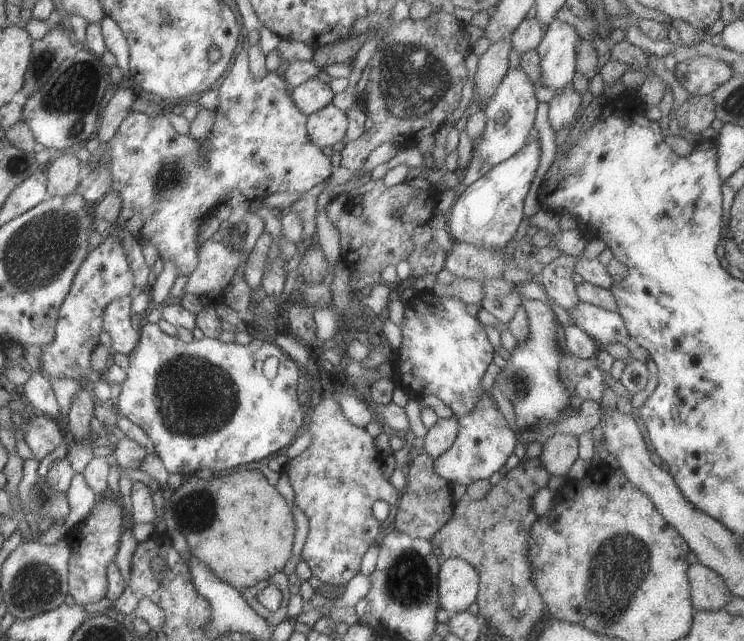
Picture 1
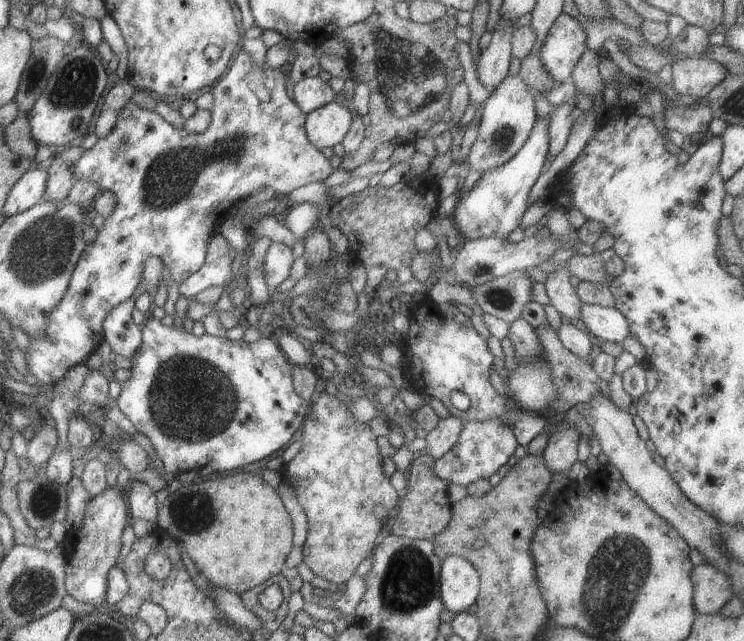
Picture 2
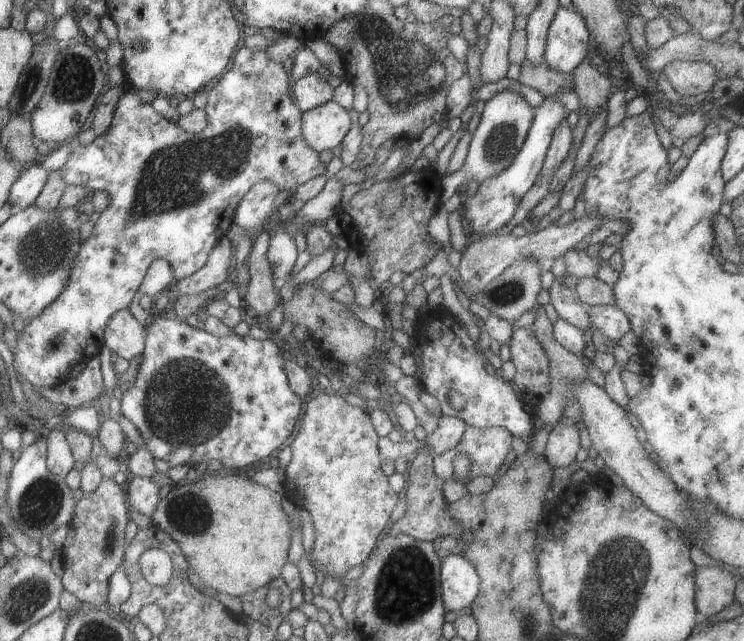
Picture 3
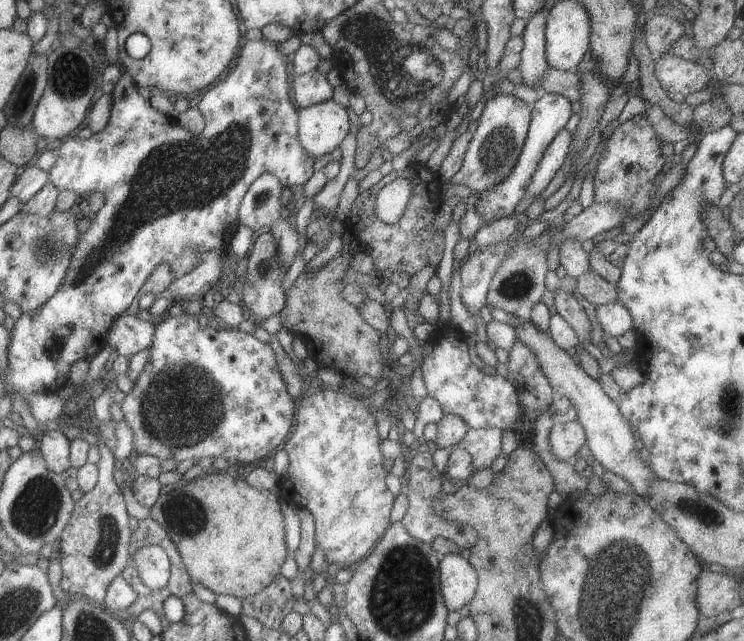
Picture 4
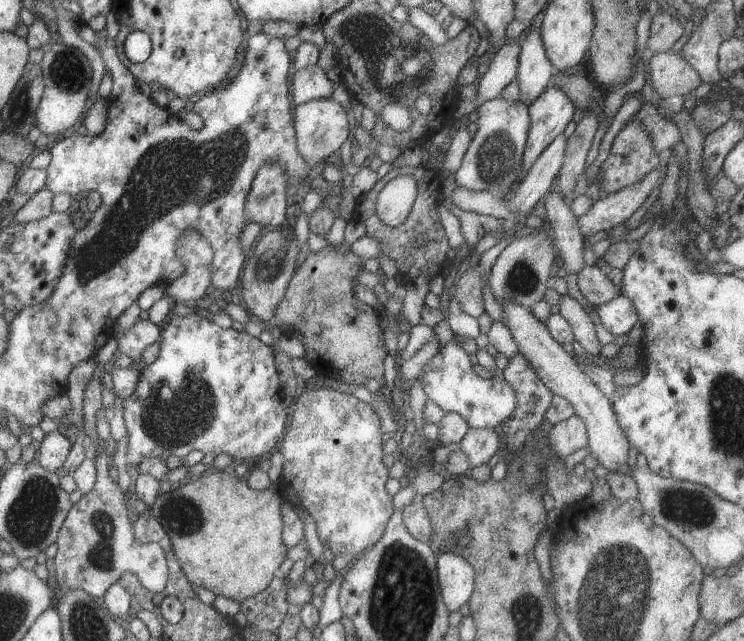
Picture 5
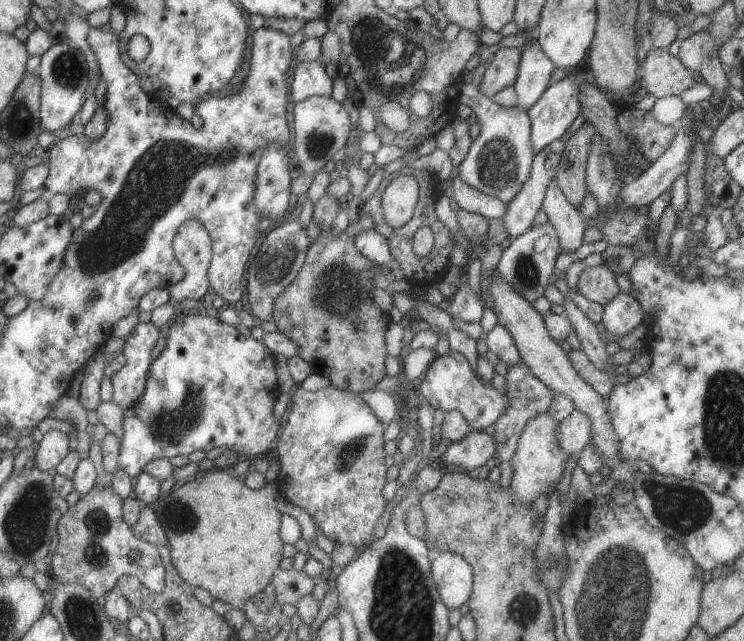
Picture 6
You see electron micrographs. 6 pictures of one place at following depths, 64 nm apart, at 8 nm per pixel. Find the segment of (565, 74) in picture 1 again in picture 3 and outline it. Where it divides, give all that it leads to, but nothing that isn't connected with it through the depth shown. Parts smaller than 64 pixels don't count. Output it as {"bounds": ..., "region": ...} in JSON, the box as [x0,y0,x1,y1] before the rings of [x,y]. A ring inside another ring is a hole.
{"bounds":[543,7,591,74],"region":[[[559,7],[555,10],[555,16],[551,20],[547,31],[545,50],[543,52],[544,63],[553,70],[561,74],[569,74],[585,58],[591,48],[589,46],[590,34],[588,33],[585,22],[581,14],[577,11],[571,12],[565,8]]]}

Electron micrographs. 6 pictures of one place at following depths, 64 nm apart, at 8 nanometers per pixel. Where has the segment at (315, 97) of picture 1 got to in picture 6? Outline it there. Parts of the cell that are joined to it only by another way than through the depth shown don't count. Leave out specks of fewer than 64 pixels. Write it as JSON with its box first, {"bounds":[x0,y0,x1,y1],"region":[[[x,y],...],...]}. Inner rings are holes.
{"bounds":[290,61,333,104],"region":[[[301,61],[297,64],[290,84],[291,100],[297,104],[307,98],[318,96],[331,97],[333,78],[321,62]]]}

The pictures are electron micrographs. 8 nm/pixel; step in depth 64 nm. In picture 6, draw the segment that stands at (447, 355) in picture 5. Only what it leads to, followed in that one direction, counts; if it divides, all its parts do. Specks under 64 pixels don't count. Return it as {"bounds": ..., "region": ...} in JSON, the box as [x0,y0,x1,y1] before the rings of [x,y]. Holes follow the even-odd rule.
{"bounds":[417,350,508,430],"region":[[[451,350],[446,356],[437,356],[417,383],[418,394],[434,409],[459,412],[471,430],[488,430],[497,418],[508,408],[505,391],[495,391],[490,382],[480,382],[474,375],[474,369],[468,361]]]}

